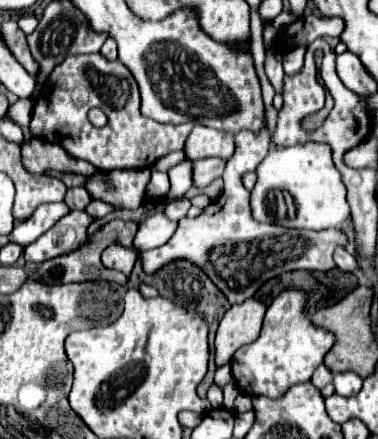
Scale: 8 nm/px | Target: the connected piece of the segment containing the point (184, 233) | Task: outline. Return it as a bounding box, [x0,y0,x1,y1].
[141,124,347,304]

